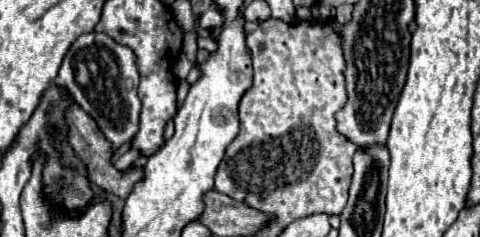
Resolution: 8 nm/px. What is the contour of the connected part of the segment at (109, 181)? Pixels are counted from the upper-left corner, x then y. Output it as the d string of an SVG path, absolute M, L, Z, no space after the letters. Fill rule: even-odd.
M71 99L69 107L65 109L65 123L69 123L69 143L71 147L81 155L81 157L87 157L87 163L89 167L93 169L93 175L91 175L91 181L101 187L103 191L107 193L113 193L121 199L129 197L129 191L133 191L133 183L137 183L137 179L141 179L141 171L143 167L133 167L129 171L119 171L113 163L113 149L111 149L111 143L105 139L101 127L97 127L97 121L83 109L79 107L77 101Z

